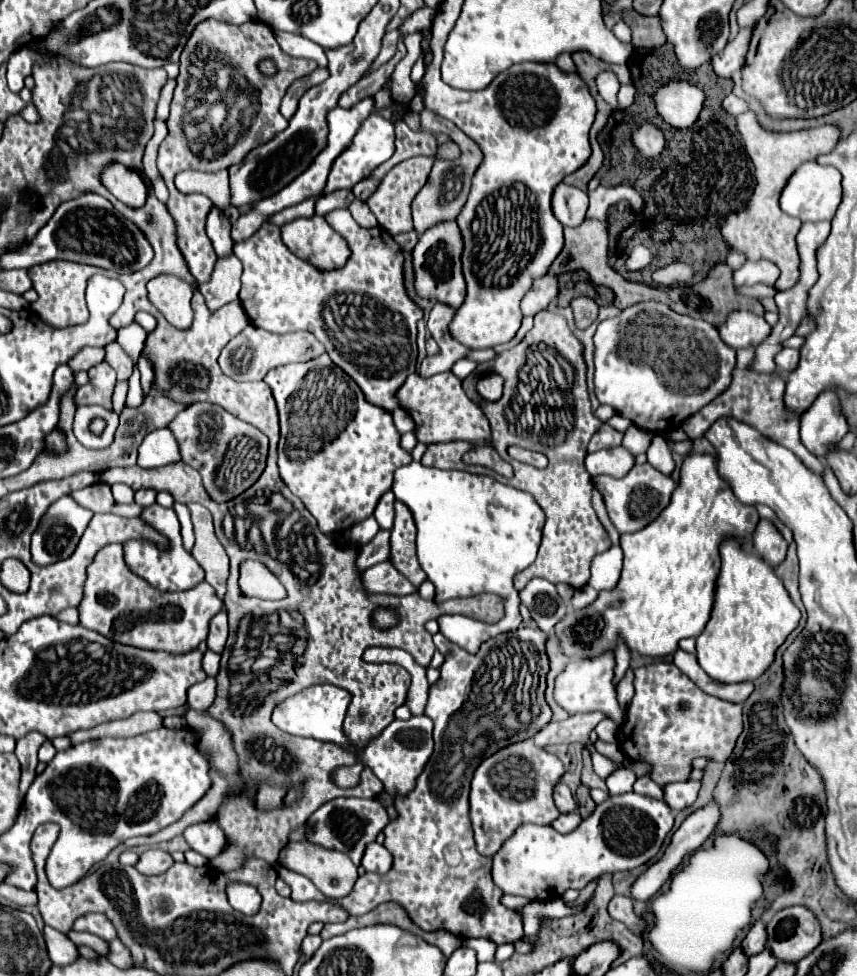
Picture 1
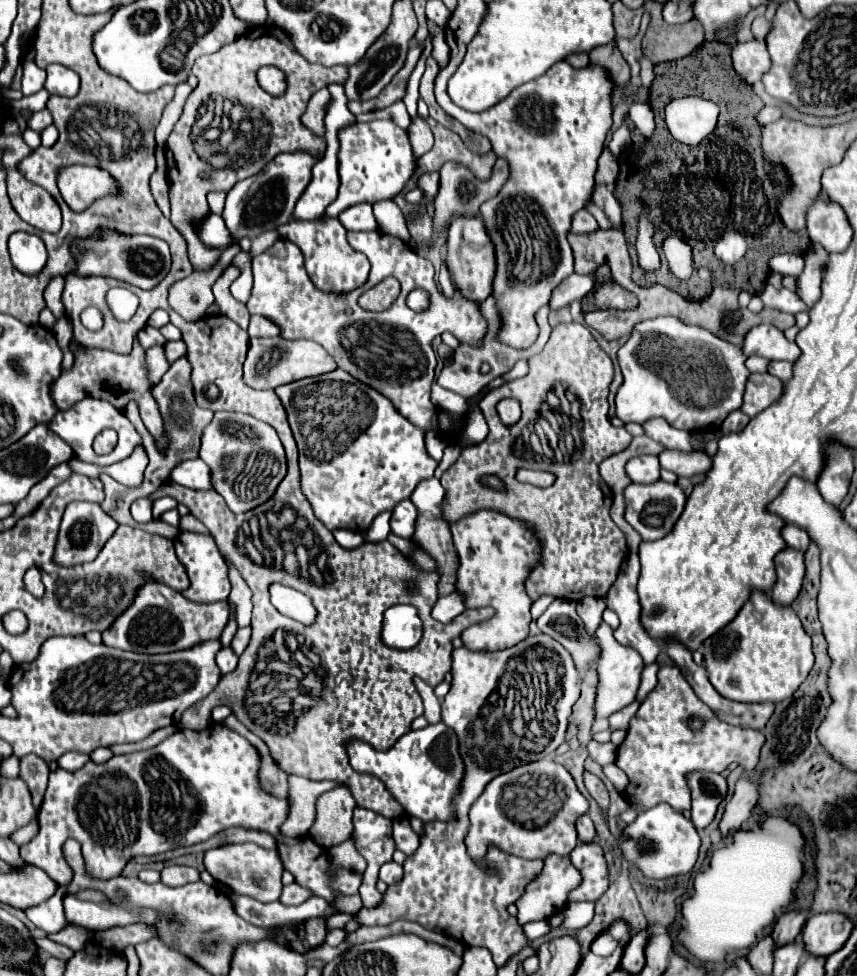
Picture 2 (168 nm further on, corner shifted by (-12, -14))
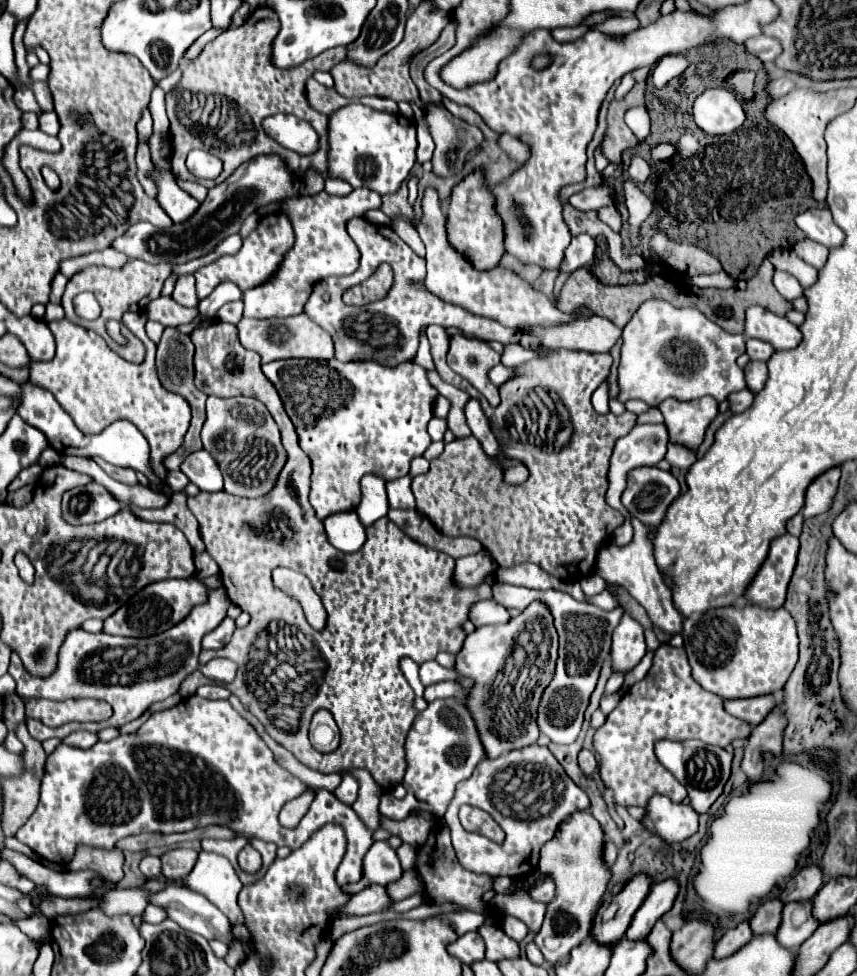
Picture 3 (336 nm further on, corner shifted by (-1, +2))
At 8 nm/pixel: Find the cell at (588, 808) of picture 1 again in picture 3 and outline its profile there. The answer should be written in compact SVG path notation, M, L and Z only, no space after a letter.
M582 748L580 754L578 754L578 764L580 764L582 772L584 772L586 776L590 776L590 774L596 770L596 756L594 756L594 752Z

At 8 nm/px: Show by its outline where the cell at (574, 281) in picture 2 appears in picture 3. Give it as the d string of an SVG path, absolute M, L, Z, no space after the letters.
M588 234L574 236L570 246L566 248L566 258L564 258L564 264L560 266L560 270L570 274L576 268L582 268L584 264L592 264L594 262L594 250L596 250L596 242L592 236L588 236Z

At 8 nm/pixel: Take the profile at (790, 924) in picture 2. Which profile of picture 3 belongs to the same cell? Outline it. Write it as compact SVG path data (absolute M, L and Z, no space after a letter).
M804 866L800 868L792 880L786 884L786 888L782 890L780 896L784 896L786 902L792 902L792 900L808 900L808 898L814 898L816 892L822 888L824 884L824 874L822 874L822 868L820 866Z

